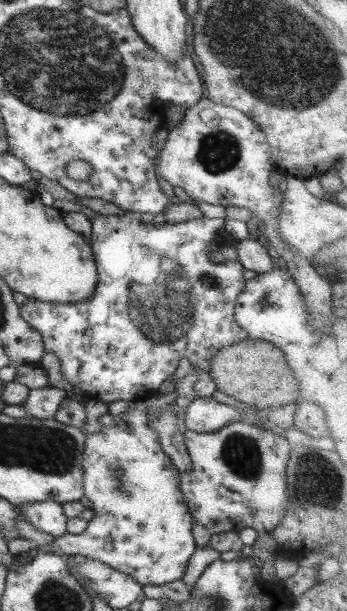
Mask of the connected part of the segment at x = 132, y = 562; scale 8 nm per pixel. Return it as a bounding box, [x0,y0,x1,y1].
[21,393,196,586]

